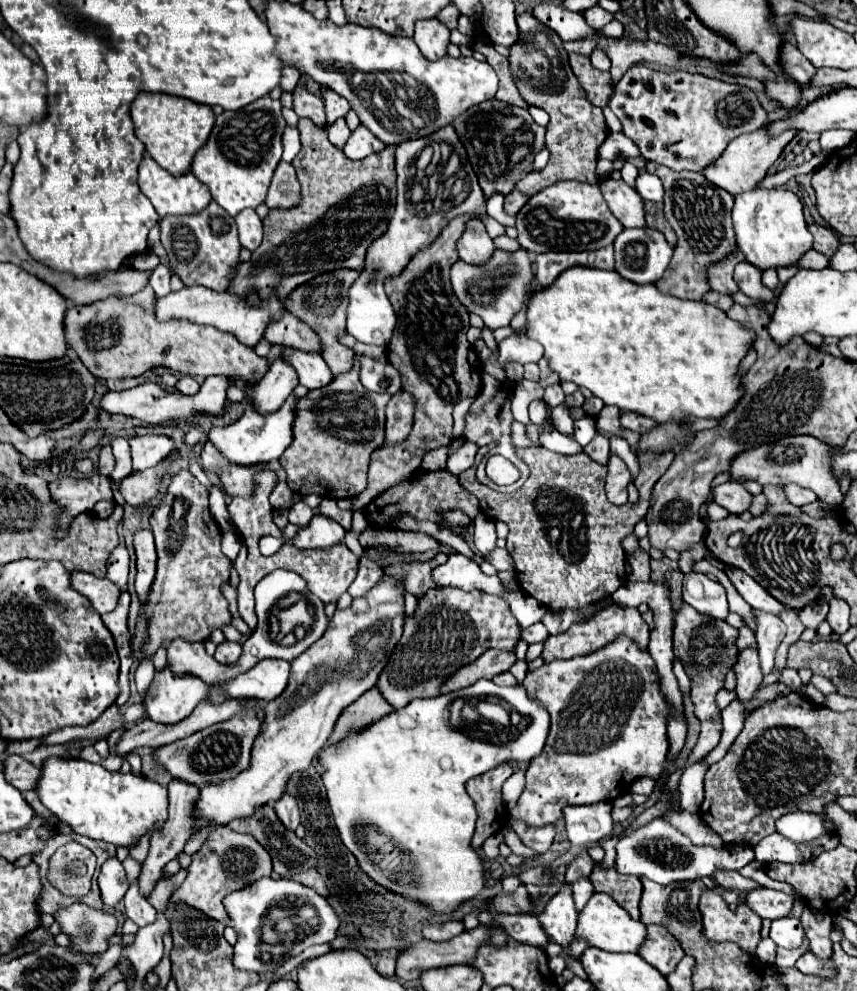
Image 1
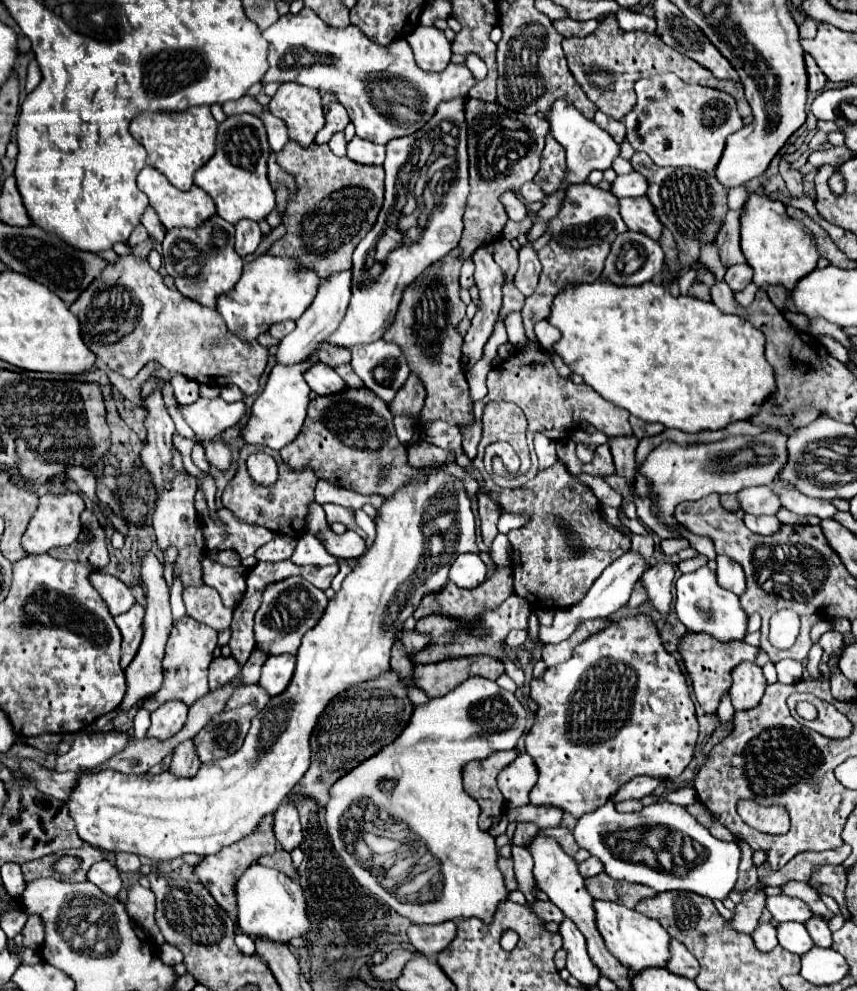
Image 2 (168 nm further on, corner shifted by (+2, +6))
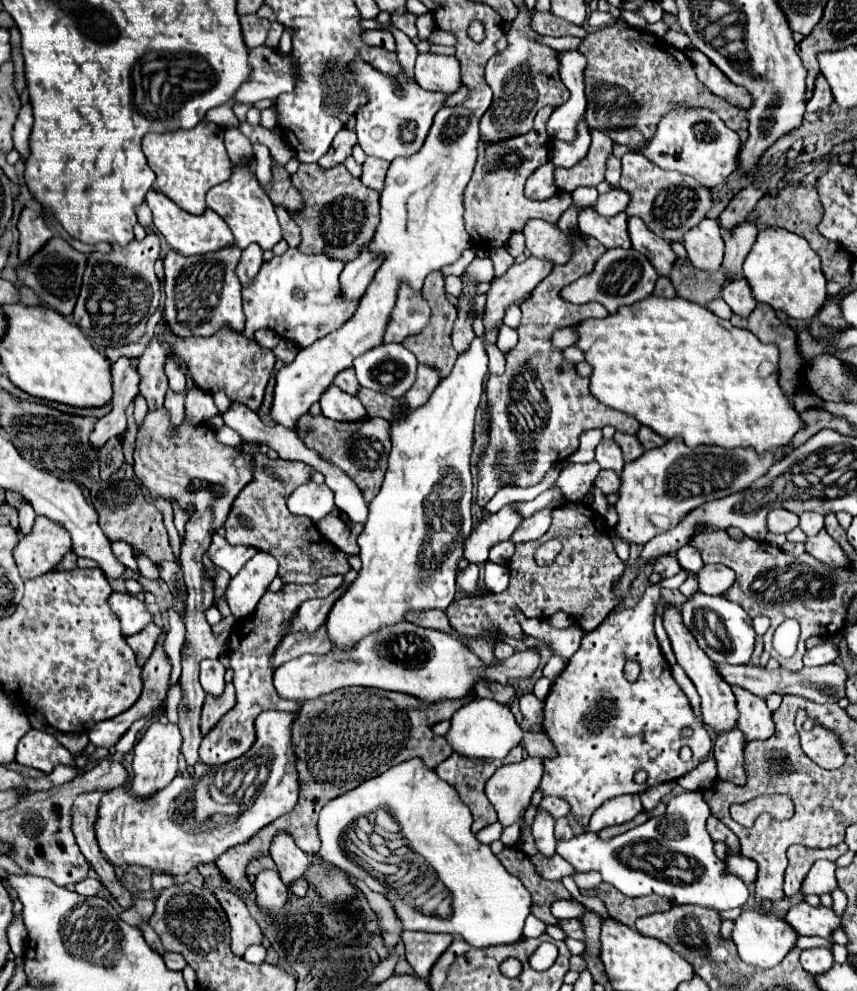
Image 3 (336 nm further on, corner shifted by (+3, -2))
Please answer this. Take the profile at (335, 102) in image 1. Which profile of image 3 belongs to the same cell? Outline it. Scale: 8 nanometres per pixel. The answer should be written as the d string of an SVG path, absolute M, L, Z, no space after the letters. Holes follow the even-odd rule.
M348 128L340 130L338 136L334 138L334 144L332 144L332 150L328 150L322 158L320 158L320 166L322 168L332 168L334 164L344 164L344 160L352 154L352 148L356 144L356 134Z

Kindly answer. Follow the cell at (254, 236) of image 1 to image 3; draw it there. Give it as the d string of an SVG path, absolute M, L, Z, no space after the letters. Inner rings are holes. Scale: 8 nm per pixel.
M250 244L240 258L240 264L236 268L236 274L242 282L242 286L250 284L250 280L254 280L254 276L258 274L262 266L262 248L258 248L258 244Z

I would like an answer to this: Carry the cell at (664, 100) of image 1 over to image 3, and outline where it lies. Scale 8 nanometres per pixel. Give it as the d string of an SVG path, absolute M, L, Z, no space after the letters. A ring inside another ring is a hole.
M678 106L662 118L658 132L646 144L646 148L640 150L640 154L664 170L678 170L682 174L692 176L702 186L714 188L722 184L732 172L736 172L740 148L740 136L734 130L730 130L716 112L706 108Z

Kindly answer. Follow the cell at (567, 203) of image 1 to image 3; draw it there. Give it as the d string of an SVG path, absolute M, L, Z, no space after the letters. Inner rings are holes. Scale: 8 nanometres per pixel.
M582 210L578 216L580 234L596 238L606 248L632 248L628 236L628 216L626 212L616 214L612 218L600 216L596 210Z

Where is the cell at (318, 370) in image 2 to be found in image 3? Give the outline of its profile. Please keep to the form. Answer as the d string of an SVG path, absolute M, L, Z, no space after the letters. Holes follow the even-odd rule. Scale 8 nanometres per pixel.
M330 386L322 398L320 398L320 406L322 406L322 414L330 420L338 420L338 422L356 422L356 420L366 420L366 408L362 406L362 402L354 396L348 396L346 392L342 392L338 386Z

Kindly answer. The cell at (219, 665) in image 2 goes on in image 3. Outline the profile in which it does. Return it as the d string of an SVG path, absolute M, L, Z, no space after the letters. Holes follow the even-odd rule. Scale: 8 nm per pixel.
M226 684L226 690L220 698L214 696L206 696L204 708L202 708L202 720L200 720L200 732L202 736L206 732L210 732L210 728L214 728L214 724L218 724L218 720L236 704L236 696L234 696L234 686Z

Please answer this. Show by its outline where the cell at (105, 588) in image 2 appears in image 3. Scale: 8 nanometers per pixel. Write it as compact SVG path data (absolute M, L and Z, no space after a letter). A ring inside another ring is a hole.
M114 592L110 596L108 604L116 612L116 616L120 618L124 636L132 636L132 634L142 632L142 628L146 628L146 624L150 624L154 620L154 616L148 612L144 602L140 602L136 596Z

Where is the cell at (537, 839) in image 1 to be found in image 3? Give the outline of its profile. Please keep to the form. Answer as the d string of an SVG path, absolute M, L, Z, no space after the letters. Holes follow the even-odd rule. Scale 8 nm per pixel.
M544 796L542 804L538 808L550 812L554 818L562 818L570 812L570 804L566 804L566 800L562 800L558 796Z

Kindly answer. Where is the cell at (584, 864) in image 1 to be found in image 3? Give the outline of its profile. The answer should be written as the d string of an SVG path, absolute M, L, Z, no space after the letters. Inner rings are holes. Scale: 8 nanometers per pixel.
M566 818L556 820L554 834L556 834L556 838L558 838L558 840L570 840L570 838L574 836L574 834L572 834L572 828L570 828L570 824L568 824L568 820L566 820Z

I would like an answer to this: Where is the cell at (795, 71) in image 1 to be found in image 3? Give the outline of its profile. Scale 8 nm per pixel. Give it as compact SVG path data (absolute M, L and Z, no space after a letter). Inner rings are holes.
M818 76L816 80L816 88L814 88L814 96L812 100L808 102L808 112L816 112L816 110L826 110L830 108L830 104L834 102L832 98L832 92L830 92L830 86L826 84L826 78L824 76Z

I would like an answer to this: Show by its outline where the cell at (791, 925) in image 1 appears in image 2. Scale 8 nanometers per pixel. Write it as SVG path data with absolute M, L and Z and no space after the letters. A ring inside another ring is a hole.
M779 922L777 924L777 940L779 944L795 954L803 954L813 948L813 940L807 934L805 926L799 922Z

